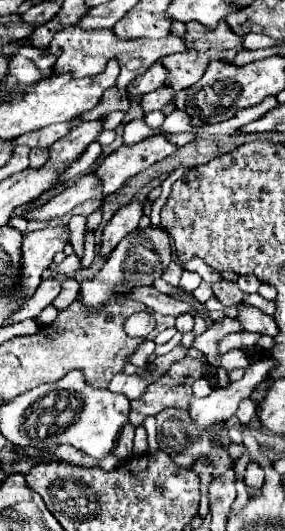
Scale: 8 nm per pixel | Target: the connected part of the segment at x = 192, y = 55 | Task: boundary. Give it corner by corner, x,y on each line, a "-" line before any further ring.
188,22
186,24
186,36
184,36
184,42
186,42
186,54
170,54
170,56
162,56
162,66
168,68
168,78
166,78
166,86
174,90
174,96
172,100
162,108
162,112
168,116
170,112
176,110
176,94
180,90
186,90
190,88
192,84
198,82
198,78
202,76
204,68
208,62
212,60
222,60
222,62
228,62
232,64
234,62
234,56
238,54
240,50
240,36
236,36
228,24
220,22
216,26
216,30
206,30
202,24
196,24
196,22

